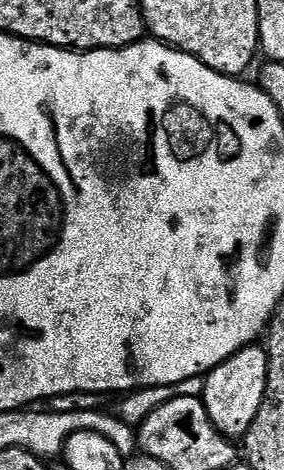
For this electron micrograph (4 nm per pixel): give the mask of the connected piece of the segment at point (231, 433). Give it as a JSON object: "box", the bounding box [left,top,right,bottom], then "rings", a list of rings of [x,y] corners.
{"box":[202,344,268,440],"rings":[[[253,344],[238,351],[233,358],[226,359],[221,366],[216,366],[203,379],[204,394],[202,401],[214,428],[225,438],[240,440],[251,431],[254,416],[262,408],[268,379],[268,351],[263,345]]]}

